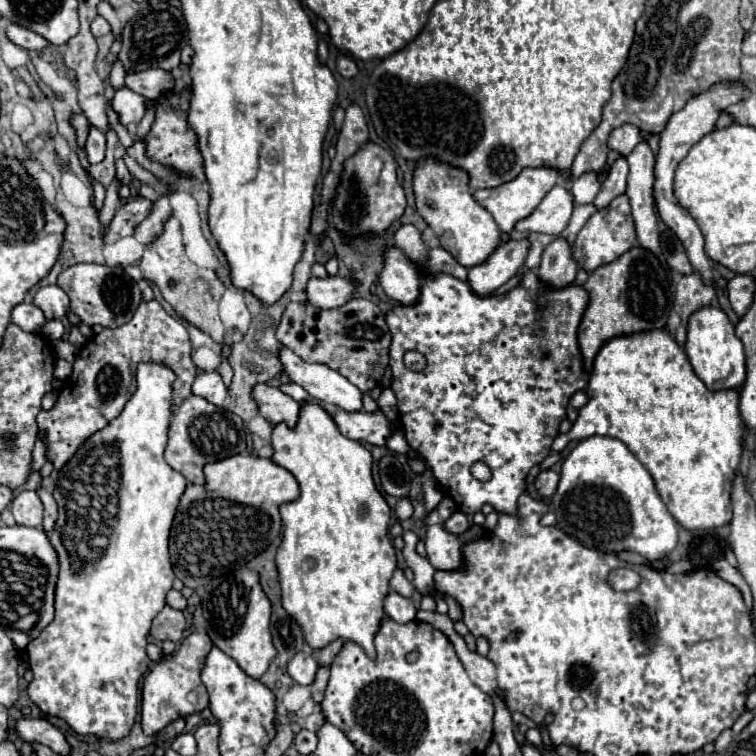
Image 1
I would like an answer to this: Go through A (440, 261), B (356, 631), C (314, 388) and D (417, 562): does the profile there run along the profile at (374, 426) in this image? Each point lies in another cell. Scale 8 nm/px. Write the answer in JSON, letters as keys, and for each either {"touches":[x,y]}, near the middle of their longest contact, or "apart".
{"A":"apart","B":{"touches":[342,433]},"C":{"touches":[351,411]},"D":"apart"}

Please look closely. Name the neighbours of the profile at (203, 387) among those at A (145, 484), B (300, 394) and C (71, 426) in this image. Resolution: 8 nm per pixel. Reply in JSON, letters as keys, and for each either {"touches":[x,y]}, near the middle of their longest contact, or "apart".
{"A":"apart","B":"apart","C":{"touches":[192,383]}}

